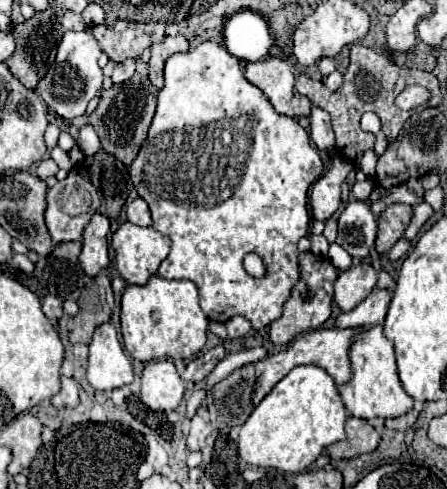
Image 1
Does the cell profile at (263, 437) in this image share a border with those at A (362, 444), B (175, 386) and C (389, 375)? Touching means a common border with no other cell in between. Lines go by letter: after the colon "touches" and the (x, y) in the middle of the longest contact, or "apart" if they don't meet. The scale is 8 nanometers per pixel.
A: touches (343, 438)
B: apart
C: touches (342, 401)

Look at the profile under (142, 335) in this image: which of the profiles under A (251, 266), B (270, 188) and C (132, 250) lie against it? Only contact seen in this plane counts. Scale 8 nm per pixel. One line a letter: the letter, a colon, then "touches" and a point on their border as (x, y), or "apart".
A: apart
B: touches (196, 288)
C: touches (143, 284)

